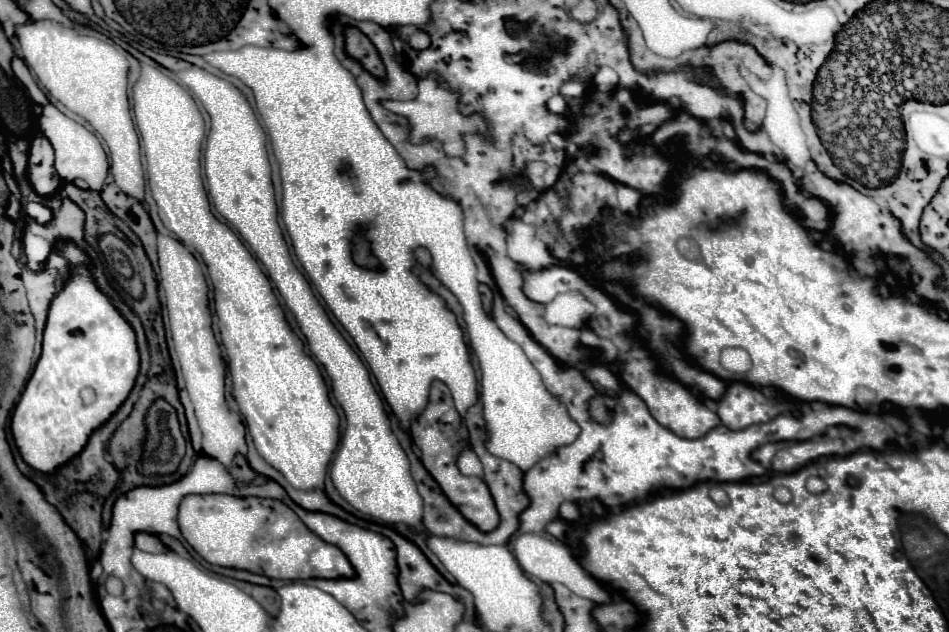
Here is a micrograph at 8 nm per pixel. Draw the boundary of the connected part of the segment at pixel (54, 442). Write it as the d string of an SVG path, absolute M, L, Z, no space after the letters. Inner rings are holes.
M74 241L58 247L68 263L68 279L52 297L42 339L42 355L34 367L26 389L12 413L12 435L22 459L36 471L54 471L82 451L88 437L124 403L134 387L140 355L132 325L104 295L90 269L88 255ZM82 391L94 391L92 401L84 401Z

